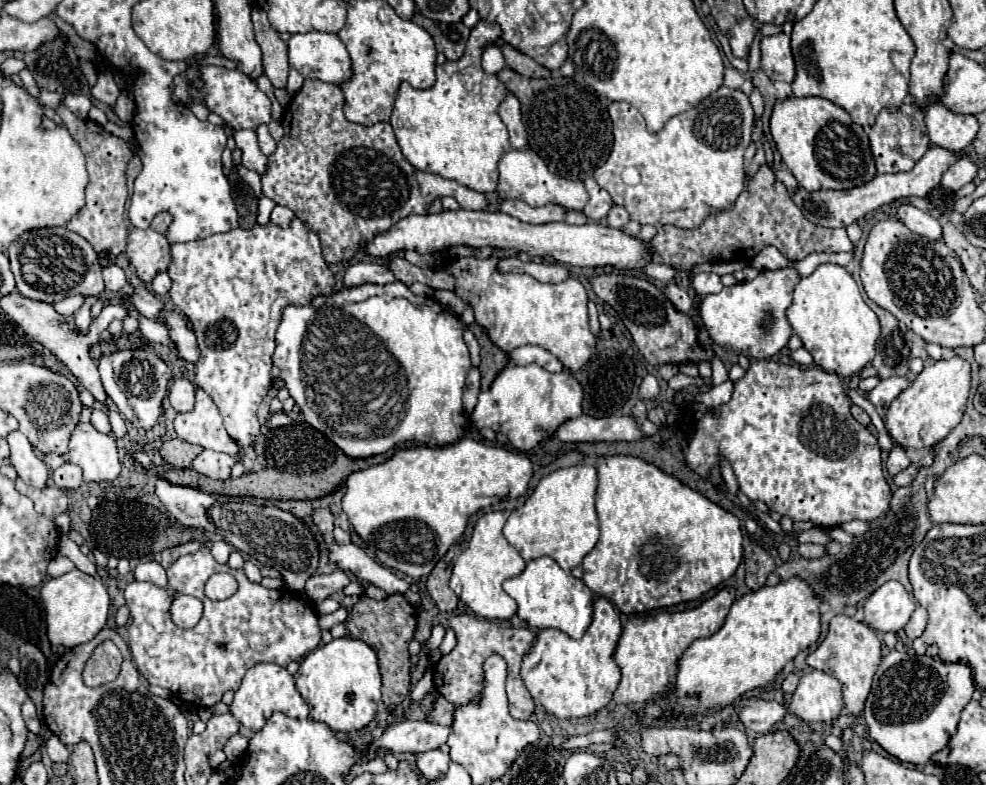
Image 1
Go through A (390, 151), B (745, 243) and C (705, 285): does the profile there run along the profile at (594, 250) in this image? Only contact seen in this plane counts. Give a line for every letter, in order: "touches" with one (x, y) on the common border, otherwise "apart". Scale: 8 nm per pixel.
A: touches (391, 226)
B: touches (653, 250)
C: apart

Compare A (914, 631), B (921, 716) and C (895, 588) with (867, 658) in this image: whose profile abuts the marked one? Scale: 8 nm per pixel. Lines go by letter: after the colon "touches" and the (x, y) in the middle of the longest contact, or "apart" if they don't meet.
A: apart
B: touches (871, 684)
C: touches (871, 627)

